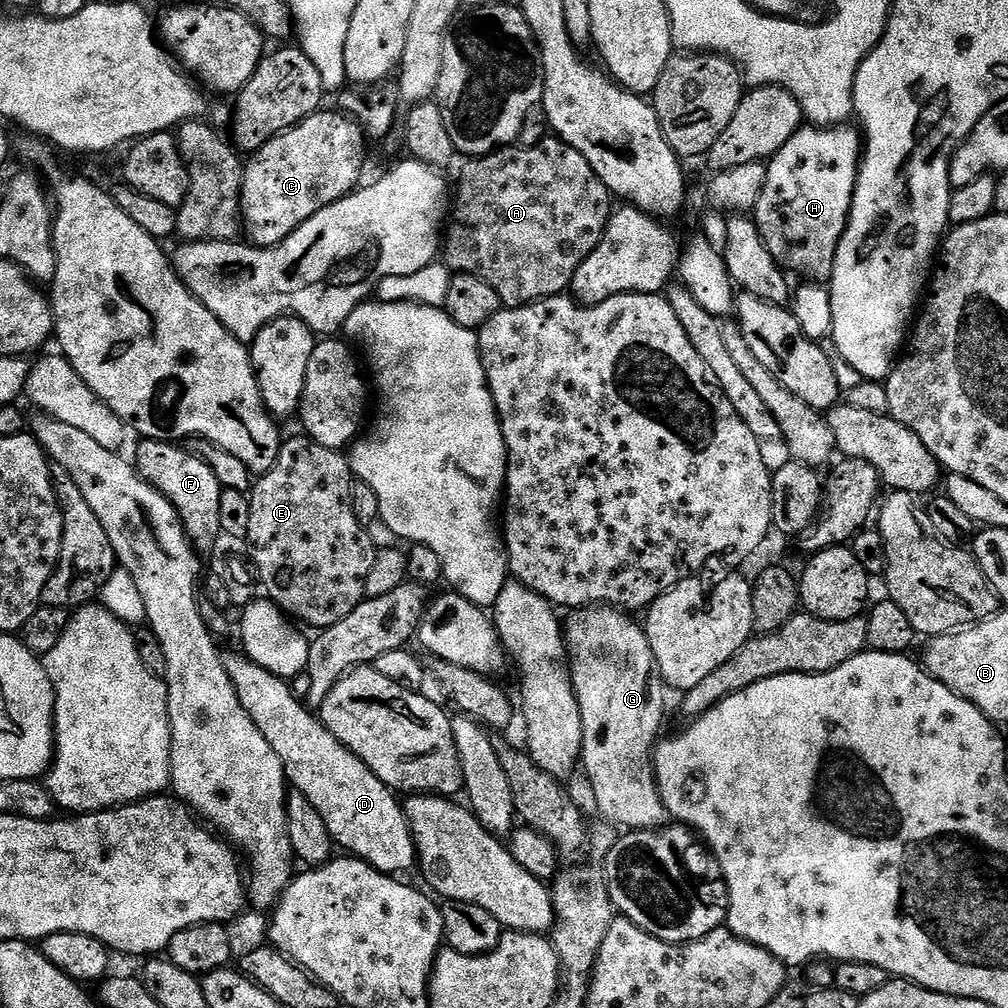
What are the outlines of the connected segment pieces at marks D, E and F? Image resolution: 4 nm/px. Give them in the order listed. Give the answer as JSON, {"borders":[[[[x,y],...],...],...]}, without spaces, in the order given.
{"borders":[[[[237,654],[237,656],[223,657],[224,669],[230,674],[230,682],[254,726],[262,730],[262,738],[270,742],[274,754],[284,767],[284,778],[295,791],[302,793],[308,799],[310,806],[322,814],[322,822],[326,822],[326,830],[330,830],[333,841],[345,848],[345,853],[351,854],[355,859],[365,860],[372,868],[389,874],[404,874],[411,868],[415,869],[418,864],[416,843],[412,837],[412,827],[404,813],[404,805],[401,797],[393,789],[386,787],[345,744],[338,742],[330,730],[320,721],[319,715],[313,709],[302,703],[301,697],[292,693],[287,679],[270,674],[262,666],[258,666],[249,656]]],[[[299,435],[293,440],[285,439],[281,443],[280,453],[272,469],[263,473],[250,489],[250,530],[246,537],[246,544],[252,547],[251,563],[254,565],[254,571],[263,591],[265,588],[269,592],[265,593],[270,597],[272,603],[278,604],[280,609],[293,621],[299,622],[301,625],[309,624],[310,627],[316,628],[315,630],[323,630],[334,626],[334,622],[342,622],[342,618],[346,618],[346,614],[350,614],[350,610],[354,610],[366,599],[364,594],[366,574],[370,574],[370,566],[374,566],[374,558],[378,550],[370,538],[367,527],[361,524],[360,519],[354,514],[354,506],[350,502],[350,490],[354,477],[349,457],[343,451],[327,448],[308,439],[307,435]]],[[[144,438],[136,448],[134,467],[140,474],[140,479],[147,484],[153,484],[159,492],[175,506],[176,513],[188,535],[189,542],[197,553],[212,552],[216,543],[222,540],[220,527],[222,522],[218,515],[218,502],[222,491],[214,470],[197,456],[195,451],[179,448],[176,444],[167,444],[161,438]]]]}

